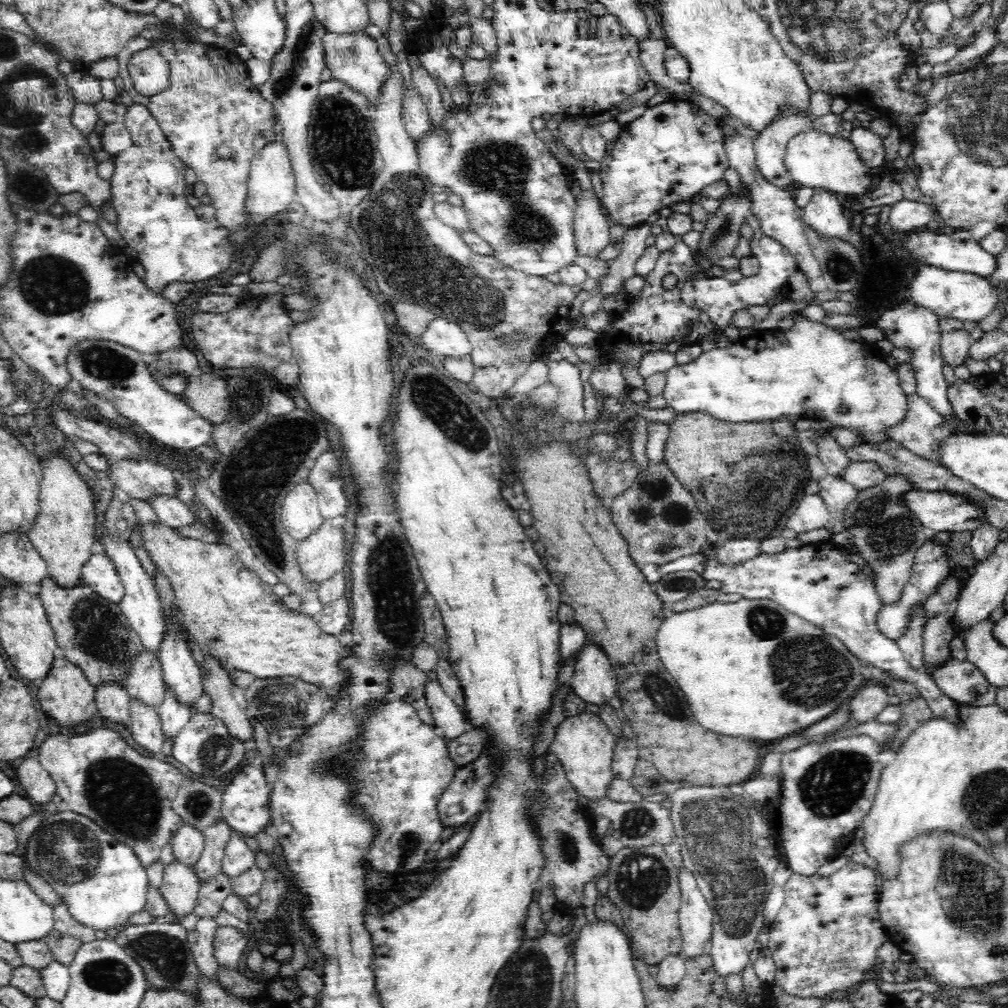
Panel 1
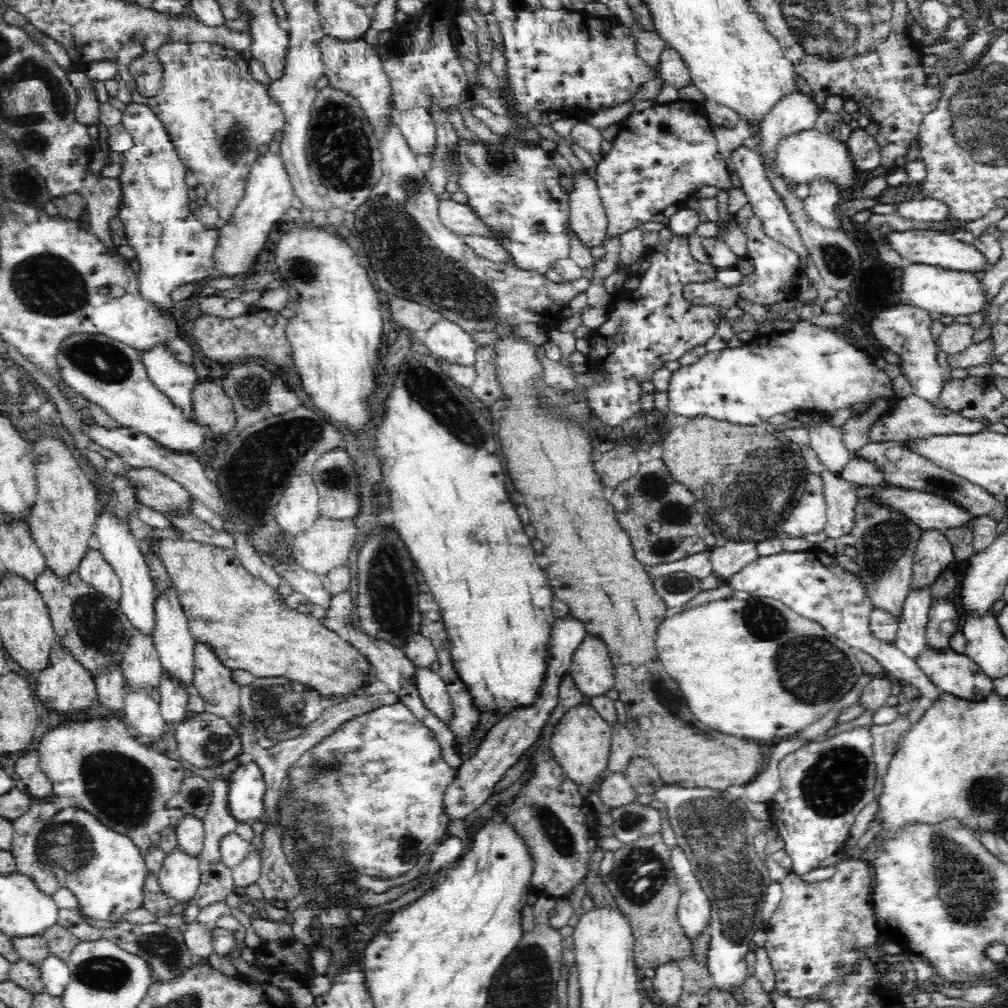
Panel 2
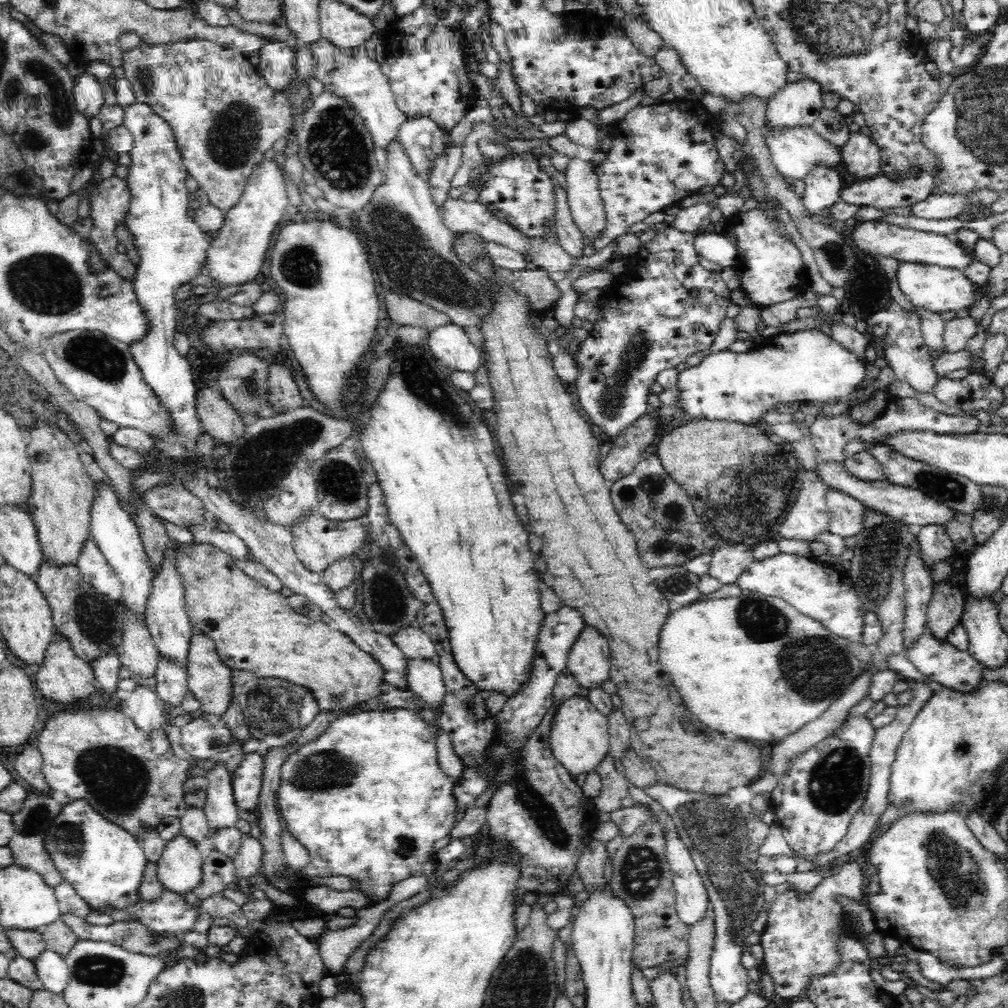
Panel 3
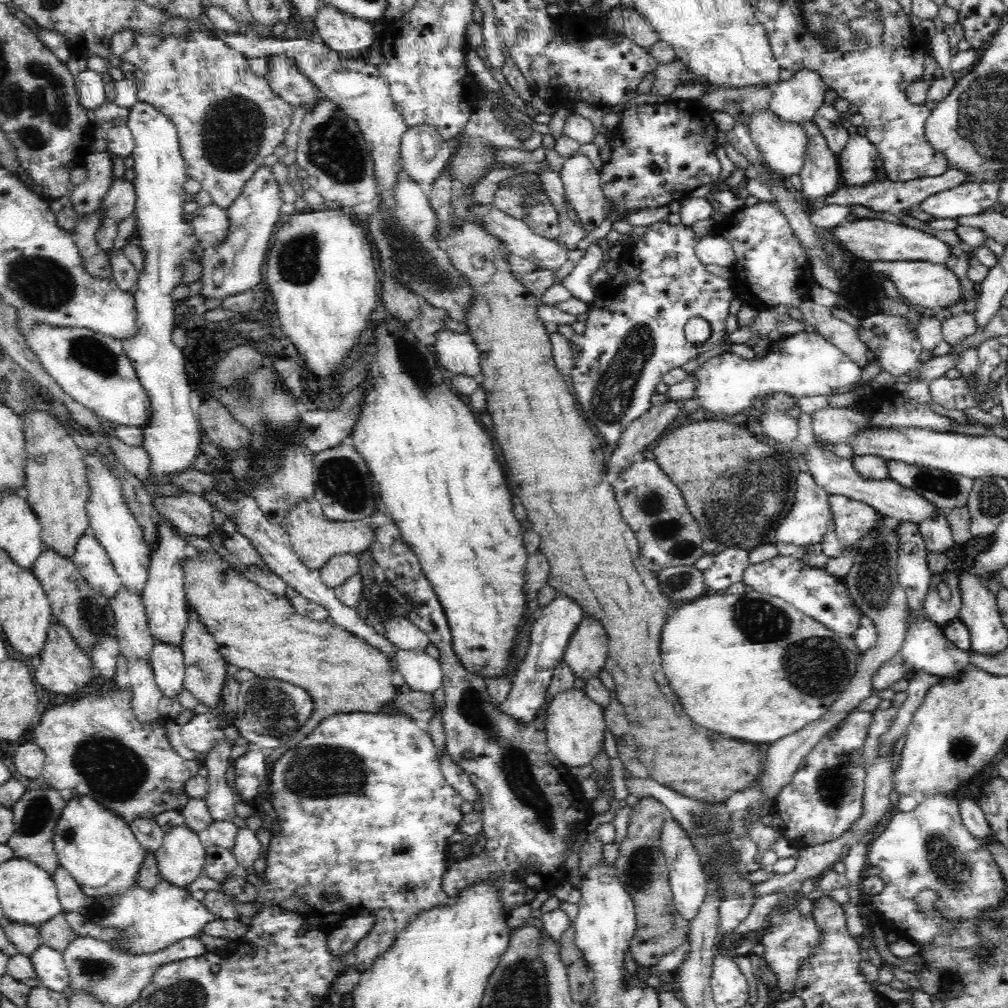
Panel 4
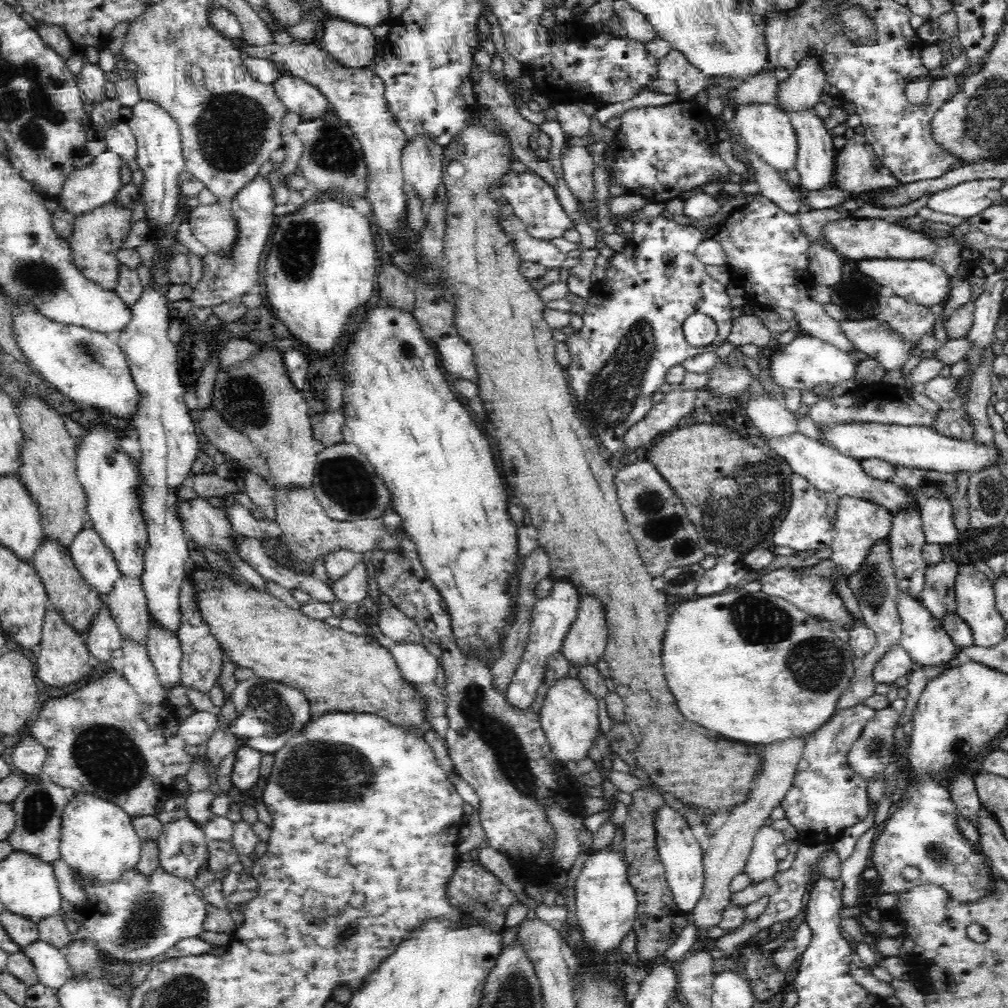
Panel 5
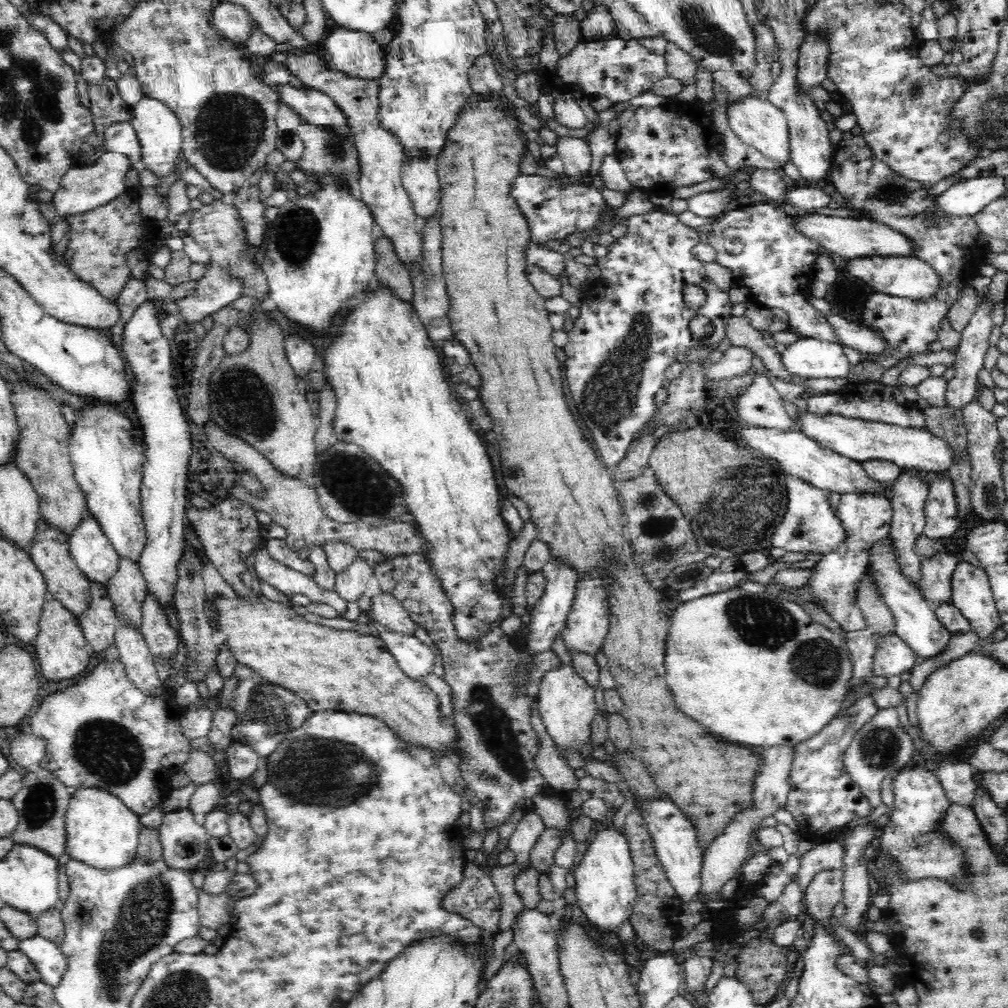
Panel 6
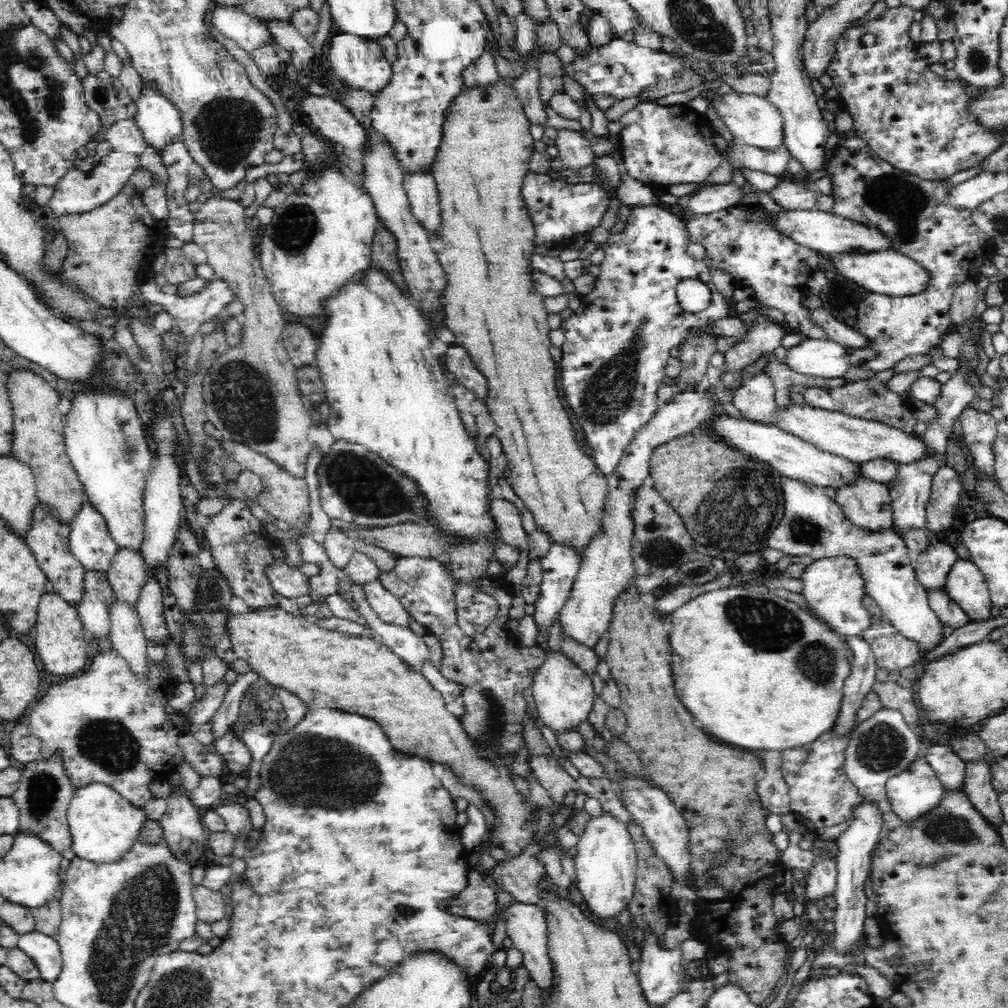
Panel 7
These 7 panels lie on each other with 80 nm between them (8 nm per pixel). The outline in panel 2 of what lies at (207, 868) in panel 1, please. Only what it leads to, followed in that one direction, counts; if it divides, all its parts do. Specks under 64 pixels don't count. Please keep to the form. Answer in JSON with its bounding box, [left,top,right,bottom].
[199,777,237,864]

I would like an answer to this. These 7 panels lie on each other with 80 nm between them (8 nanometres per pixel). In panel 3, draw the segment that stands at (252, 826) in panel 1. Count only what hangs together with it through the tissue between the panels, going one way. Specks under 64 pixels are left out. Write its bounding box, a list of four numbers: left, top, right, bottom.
[232,752,264,812]

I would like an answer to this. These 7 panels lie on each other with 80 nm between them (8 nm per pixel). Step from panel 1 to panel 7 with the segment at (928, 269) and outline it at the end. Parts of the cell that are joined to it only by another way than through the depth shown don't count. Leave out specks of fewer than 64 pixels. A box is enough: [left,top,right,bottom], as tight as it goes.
[828,250,930,297]

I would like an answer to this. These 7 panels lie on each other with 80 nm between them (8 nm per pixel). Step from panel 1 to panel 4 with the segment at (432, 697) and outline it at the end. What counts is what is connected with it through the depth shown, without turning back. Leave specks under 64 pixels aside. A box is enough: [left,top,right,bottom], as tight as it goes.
[397,648,443,695]

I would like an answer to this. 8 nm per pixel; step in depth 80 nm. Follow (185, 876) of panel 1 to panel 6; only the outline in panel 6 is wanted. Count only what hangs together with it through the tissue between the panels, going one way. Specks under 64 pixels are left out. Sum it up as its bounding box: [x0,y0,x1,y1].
[159,809,208,872]

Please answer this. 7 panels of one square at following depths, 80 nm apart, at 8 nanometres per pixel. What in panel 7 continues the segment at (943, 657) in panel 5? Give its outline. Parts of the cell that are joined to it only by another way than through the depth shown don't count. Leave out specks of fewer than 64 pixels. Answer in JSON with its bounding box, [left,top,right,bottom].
[768,478,947,654]

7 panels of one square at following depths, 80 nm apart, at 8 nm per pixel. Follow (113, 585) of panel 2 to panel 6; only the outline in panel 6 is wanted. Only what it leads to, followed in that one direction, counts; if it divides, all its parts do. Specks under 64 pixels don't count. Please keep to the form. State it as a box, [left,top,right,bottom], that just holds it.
[69,511,120,586]

